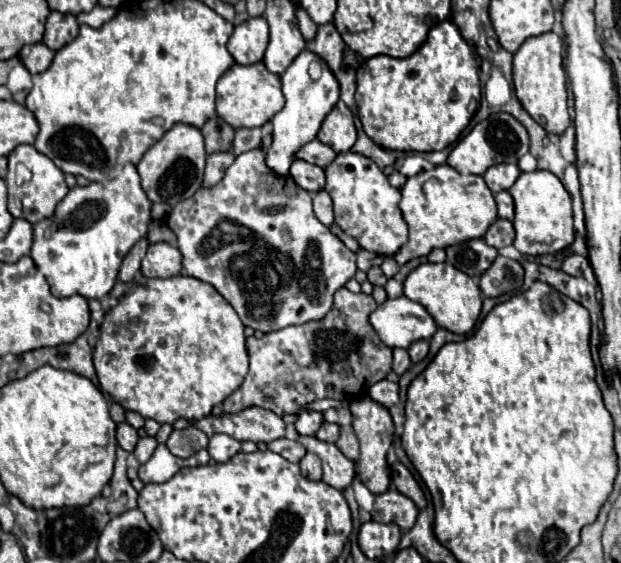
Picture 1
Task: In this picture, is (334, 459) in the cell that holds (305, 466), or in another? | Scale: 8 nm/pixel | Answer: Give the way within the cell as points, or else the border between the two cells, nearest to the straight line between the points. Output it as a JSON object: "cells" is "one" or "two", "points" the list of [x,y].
{"cells":"two","points":[[307,452],[313,452],[321,460],[323,470],[323,476],[321,481]]}

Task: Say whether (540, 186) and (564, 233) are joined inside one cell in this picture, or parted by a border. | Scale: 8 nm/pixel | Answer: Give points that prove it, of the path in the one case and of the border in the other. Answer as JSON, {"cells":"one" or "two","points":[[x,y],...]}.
{"cells":"one","points":[[561,226]]}

